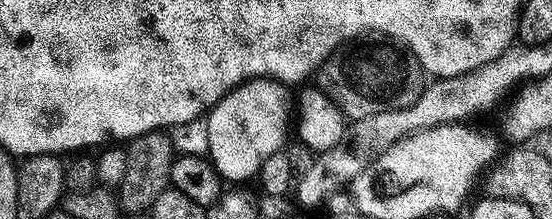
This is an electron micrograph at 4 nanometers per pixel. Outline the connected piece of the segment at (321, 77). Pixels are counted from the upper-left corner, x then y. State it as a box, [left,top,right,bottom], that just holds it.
[315,36,426,120]

